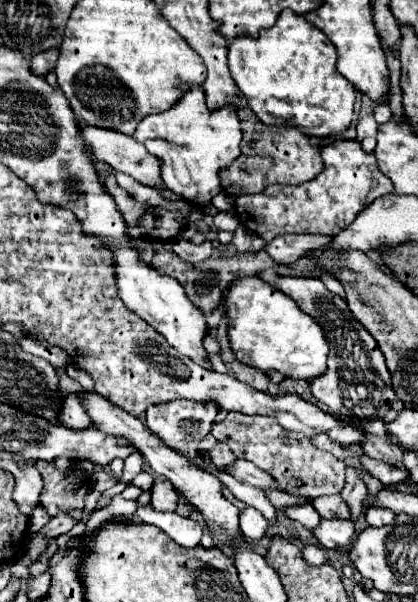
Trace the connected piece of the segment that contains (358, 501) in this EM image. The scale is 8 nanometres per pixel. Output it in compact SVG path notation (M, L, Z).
M346 468L346 484L340 493L352 512L352 520L356 520L362 512L362 500L366 498L366 484L356 474L354 468Z

